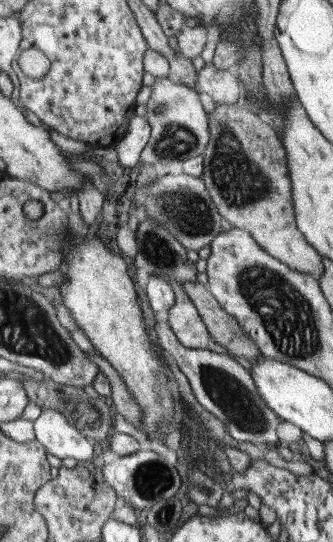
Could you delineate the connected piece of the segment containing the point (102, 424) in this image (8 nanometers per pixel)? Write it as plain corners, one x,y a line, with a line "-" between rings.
47,377
44,380
40,380
40,382
34,379
26,379
23,381
23,384
30,399
29,403
36,403
43,410
54,409
60,412
71,426
76,427
91,441
104,443
108,432
112,431
111,405
106,403
108,400
104,395
99,395
98,398
92,398
83,391
82,387
60,385

